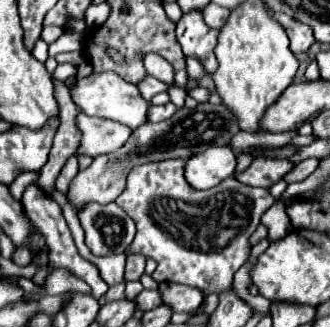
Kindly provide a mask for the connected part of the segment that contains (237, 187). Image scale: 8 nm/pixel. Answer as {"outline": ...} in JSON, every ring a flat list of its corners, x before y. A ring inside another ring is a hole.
{"outline":[[167,159,167,161,135,167,135,171,131,171,131,175,127,177,127,189,119,195,119,199,115,203,137,225,137,235,131,243,131,251,127,251,127,253,141,253,145,257,155,259,157,261,157,269,155,269,157,283,191,285,191,287,197,287,207,297,211,293,223,293,225,289,229,289,233,285,235,271,249,257,249,251,251,251,249,237,257,229,261,215,273,205,273,197,269,195,267,189,247,187,233,177,221,181,213,189,197,191,183,179,183,163,185,163,183,159]]}

